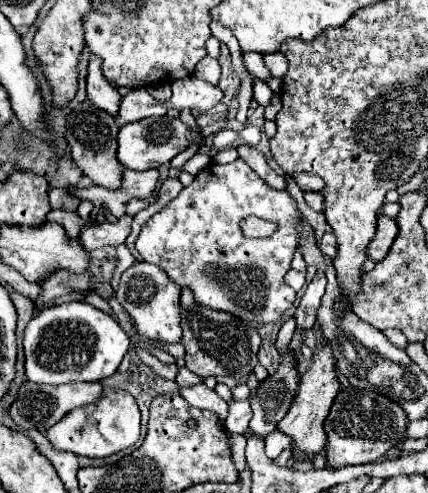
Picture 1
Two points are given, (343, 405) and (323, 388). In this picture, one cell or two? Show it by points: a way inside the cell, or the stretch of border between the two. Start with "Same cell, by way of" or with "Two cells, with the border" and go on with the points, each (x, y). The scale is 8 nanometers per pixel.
Two cells, with the border (323, 451), (327, 442), (324, 422), (341, 387)

